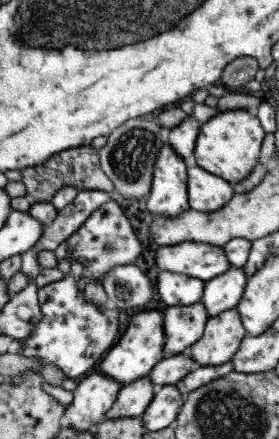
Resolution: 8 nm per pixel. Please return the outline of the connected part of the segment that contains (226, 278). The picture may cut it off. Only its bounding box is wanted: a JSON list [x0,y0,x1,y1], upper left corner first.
[200,267,246,316]

